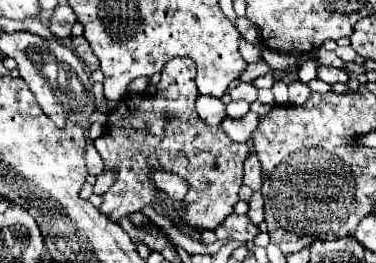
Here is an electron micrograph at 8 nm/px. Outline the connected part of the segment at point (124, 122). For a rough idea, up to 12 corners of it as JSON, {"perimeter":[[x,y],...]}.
{"perimeter":[[192,59],[126,97],[96,139],[100,211],[152,207],[152,171],[188,183],[190,235],[232,213],[248,145],[202,123]]}

